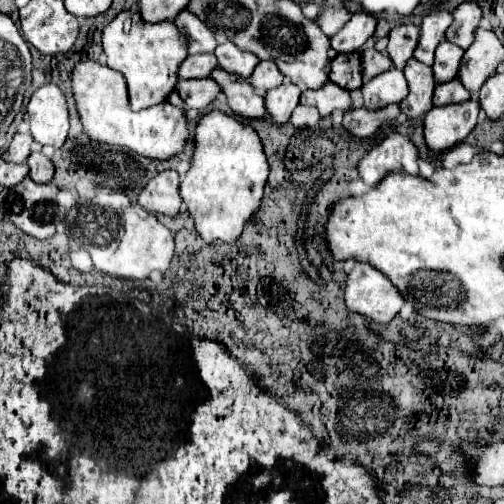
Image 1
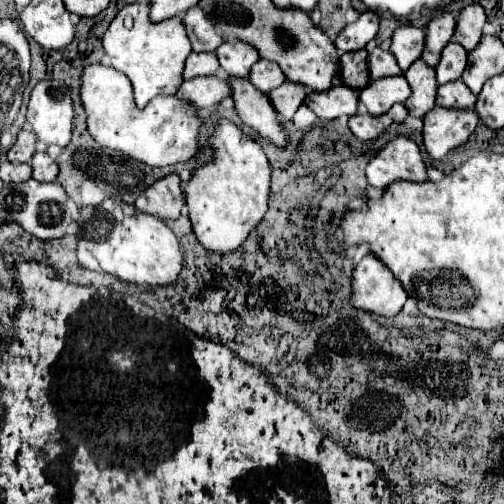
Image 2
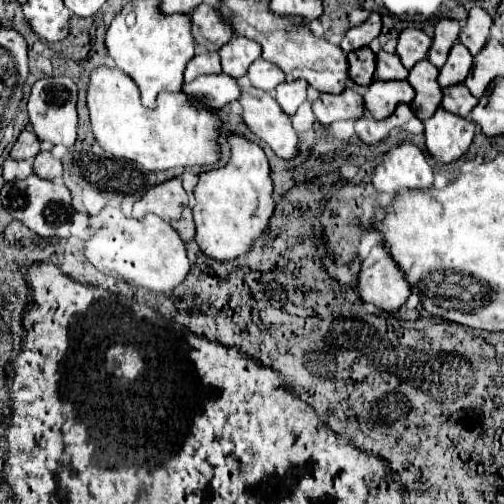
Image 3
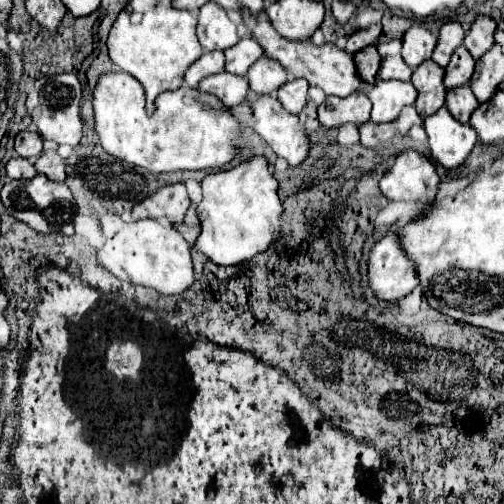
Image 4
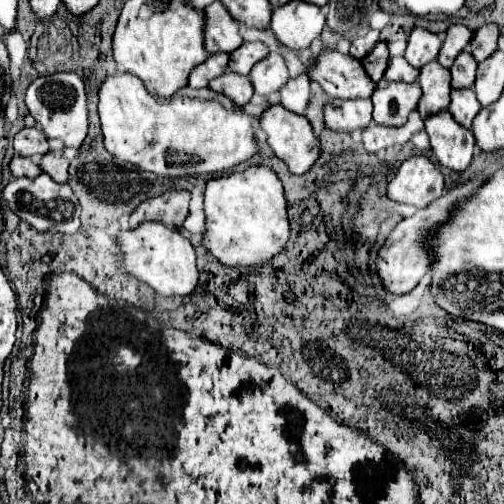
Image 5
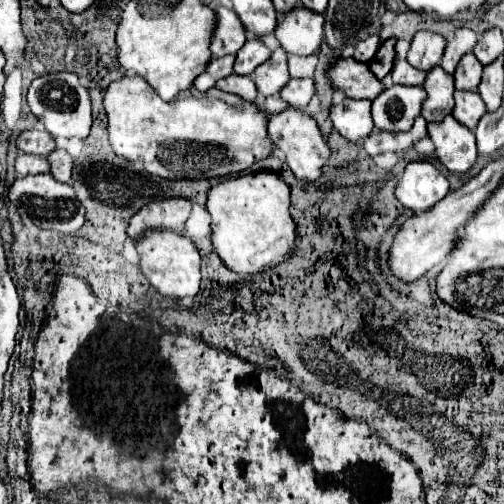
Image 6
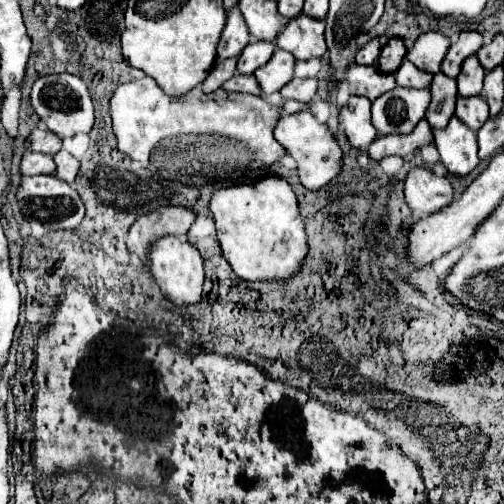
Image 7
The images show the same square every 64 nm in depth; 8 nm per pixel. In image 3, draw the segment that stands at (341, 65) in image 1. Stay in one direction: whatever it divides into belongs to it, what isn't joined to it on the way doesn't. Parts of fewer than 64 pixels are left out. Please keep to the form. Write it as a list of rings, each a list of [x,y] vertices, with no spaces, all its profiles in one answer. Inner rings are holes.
[[[368,46],[360,48],[356,52],[350,52],[348,62],[350,62],[352,80],[356,84],[362,84],[362,86],[372,84],[372,76],[374,76],[374,70],[376,70],[376,54]]]

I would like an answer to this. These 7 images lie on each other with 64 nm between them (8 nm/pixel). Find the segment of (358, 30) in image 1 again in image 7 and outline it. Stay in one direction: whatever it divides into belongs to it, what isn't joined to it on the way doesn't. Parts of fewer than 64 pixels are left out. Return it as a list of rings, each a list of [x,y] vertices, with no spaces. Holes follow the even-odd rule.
[[[374,38],[364,48],[360,48],[360,52],[356,52],[356,64],[368,64],[368,66],[376,64],[376,60],[380,56],[380,50],[382,50],[382,46],[380,46],[378,38]]]

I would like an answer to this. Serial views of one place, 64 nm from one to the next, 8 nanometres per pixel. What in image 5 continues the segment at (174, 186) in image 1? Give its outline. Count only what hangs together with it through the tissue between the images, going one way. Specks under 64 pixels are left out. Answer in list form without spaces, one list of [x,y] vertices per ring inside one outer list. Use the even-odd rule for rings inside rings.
[[[172,190],[162,196],[156,196],[144,204],[140,204],[130,216],[130,228],[138,228],[142,222],[162,222],[174,230],[182,226],[188,216],[190,192]]]

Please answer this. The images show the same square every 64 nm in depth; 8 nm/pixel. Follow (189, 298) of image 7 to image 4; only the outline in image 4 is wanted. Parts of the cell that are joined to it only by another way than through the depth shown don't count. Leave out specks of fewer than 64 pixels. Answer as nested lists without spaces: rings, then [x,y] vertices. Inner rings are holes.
[[[106,214],[102,216],[102,232],[106,246],[98,252],[98,260],[116,278],[154,288],[166,296],[182,294],[194,284],[190,246],[172,224],[150,218],[128,224],[122,222],[118,214]]]

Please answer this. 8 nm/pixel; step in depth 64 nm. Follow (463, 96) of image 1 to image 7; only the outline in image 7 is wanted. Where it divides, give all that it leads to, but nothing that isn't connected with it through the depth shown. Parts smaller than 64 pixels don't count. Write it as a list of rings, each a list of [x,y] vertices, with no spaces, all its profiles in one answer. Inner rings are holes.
[[[480,96],[472,98],[458,98],[456,102],[456,116],[474,132],[482,128],[482,124],[488,120],[488,104]]]

